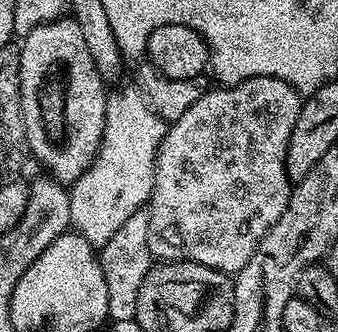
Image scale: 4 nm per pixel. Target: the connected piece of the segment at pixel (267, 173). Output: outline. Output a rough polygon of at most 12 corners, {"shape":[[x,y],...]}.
{"shape":[[288,81],[208,88],[155,156],[160,262],[234,275],[291,198]]}

